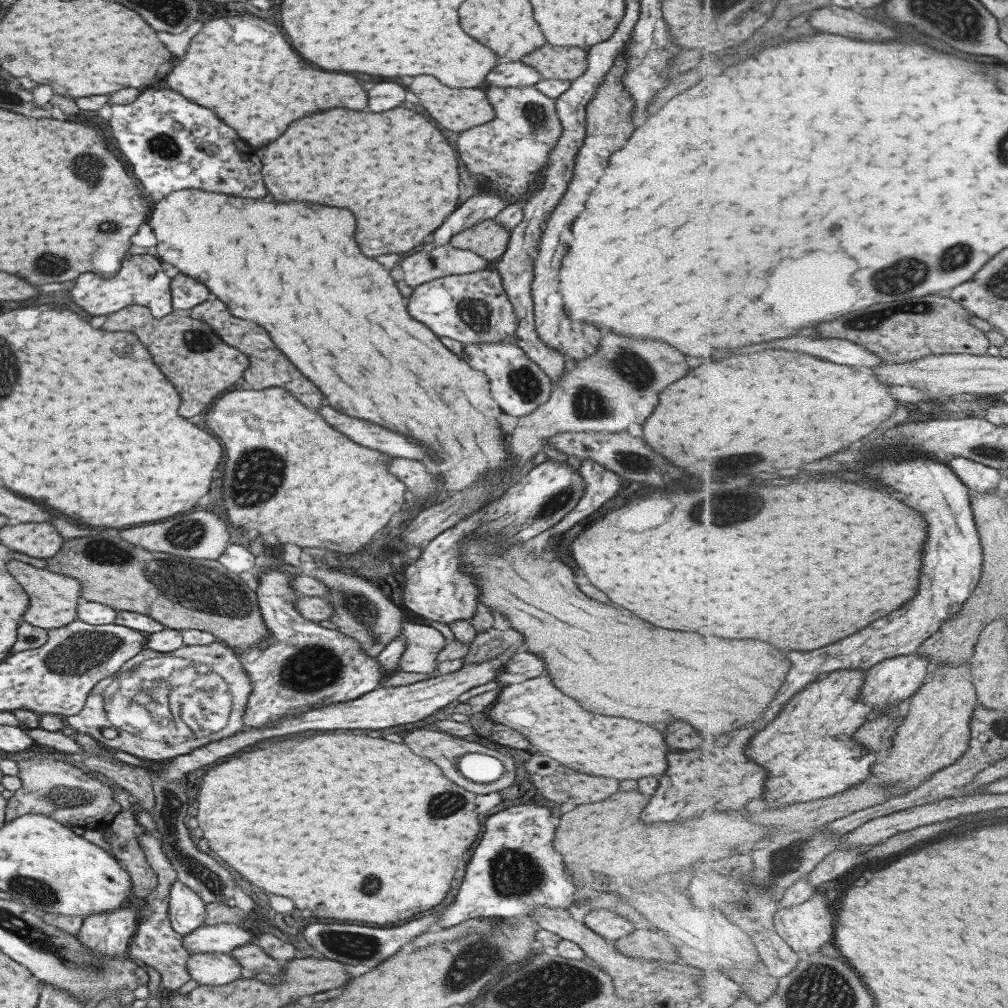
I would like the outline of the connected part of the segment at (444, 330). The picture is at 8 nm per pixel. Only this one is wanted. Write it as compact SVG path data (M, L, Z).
M493 268L462 275L447 275L412 288L407 312L437 336L458 340L462 345L480 342L513 342L518 318L504 291L500 274Z

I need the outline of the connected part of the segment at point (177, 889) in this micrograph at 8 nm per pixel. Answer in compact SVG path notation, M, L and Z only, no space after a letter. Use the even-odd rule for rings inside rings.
M175 879L168 890L168 919L181 935L203 926L204 902L188 886Z

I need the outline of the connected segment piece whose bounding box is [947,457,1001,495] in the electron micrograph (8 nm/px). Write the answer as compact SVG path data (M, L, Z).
M953 457L947 460L955 474L962 478L962 481L970 488L971 493L993 493L1001 482L999 469L991 470L984 464L975 462L965 457Z

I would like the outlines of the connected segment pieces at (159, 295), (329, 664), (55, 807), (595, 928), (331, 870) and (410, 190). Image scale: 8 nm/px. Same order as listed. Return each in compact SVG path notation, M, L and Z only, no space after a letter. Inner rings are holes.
M129 255L129 258L123 260L121 268L111 278L103 280L91 272L83 272L79 278L75 278L69 290L69 300L91 316L103 316L103 314L117 312L120 308L129 305L137 305L146 307L153 318L161 318L173 309L169 283L169 276L165 275L161 269L161 262L155 256Z
M276 553L277 560L273 561L271 564L267 564L266 566L261 566L264 571L258 580L258 587L254 592L256 594L256 606L259 609L263 624L266 626L268 632L270 632L269 638L267 640L263 640L263 642L255 643L250 647L244 647L243 649L237 651L238 661L241 663L243 667L243 671L245 671L245 675L250 677L251 680L251 689L252 692L249 695L248 703L246 704L245 712L242 714L242 730L249 730L250 728L259 728L260 726L264 726L264 724L270 724L270 722L278 722L282 718L286 718L286 716L293 716L293 714L301 714L301 712L307 712L307 710L311 710L311 708L319 708L319 706L327 706L327 704L335 704L339 702L345 702L347 700L355 700L359 698L359 696L374 690L379 686L379 680L383 676L380 670L380 666L376 661L375 657L367 656L363 650L360 650L359 643L356 642L351 637L344 635L342 632L339 632L337 629L327 629L321 627L315 622L311 622L310 620L305 620L295 609L294 602L296 601L297 594L292 590L290 584L288 583L295 575L294 569L289 567L287 564L283 563L282 556L278 557L278 553Z
M49 757L21 759L16 766L21 786L6 800L5 823L28 813L41 813L59 824L83 829L106 827L118 819L120 806L112 791L81 769Z
M606 909L588 911L582 923L595 934L615 943L618 939L631 934L634 929L634 924L628 921L627 916Z
M317 734L311 738L281 740L267 748L245 752L237 758L229 759L229 762L217 764L206 771L199 780L196 784L199 796L196 797L195 819L199 824L199 830L203 832L201 836L209 844L209 850L219 854L219 858L225 860L225 864L229 864L253 886L259 886L265 892L271 892L277 896L285 896L295 904L295 908L309 910L313 916L321 916L321 918L373 922L381 926L393 925L393 922L397 920L405 920L417 912L425 912L437 906L449 890L449 884L457 870L457 862L463 858L463 854L477 840L477 834L479 834L477 814L473 812L475 794L465 792L463 788L451 784L451 780L441 776L441 770L435 768L433 762L411 754L403 744L387 742L381 738L369 738L363 734ZM371 880L379 880L379 884L373 892L365 892L365 884Z
M343 108L317 112L291 122L275 142L255 154L263 164L265 188L275 202L301 202L307 198L307 202L347 208L355 216L355 242L363 256L399 254L419 246L457 206L459 180L453 150L427 118L405 108L391 108L381 114Z

